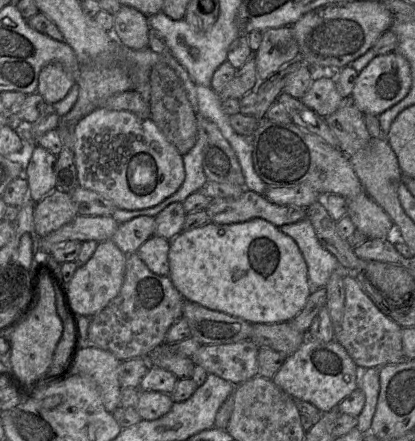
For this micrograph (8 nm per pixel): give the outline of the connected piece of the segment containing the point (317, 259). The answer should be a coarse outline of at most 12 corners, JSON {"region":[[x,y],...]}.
{"region":[[307,217],[278,227],[298,245],[313,289],[341,267]]}

